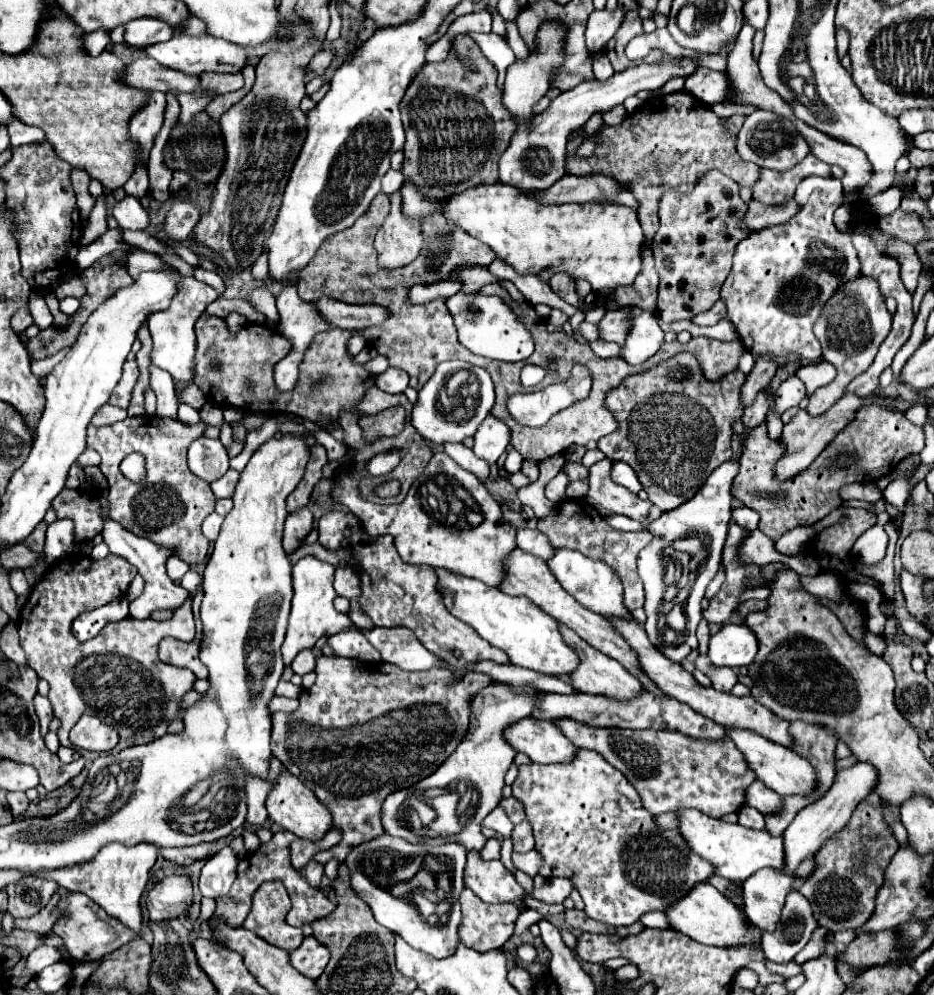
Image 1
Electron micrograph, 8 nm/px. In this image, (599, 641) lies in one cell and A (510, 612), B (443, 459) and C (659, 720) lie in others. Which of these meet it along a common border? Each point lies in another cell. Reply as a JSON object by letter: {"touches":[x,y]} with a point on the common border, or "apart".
{"A":{"touches":[531,604]},"B":{"touches":[505,567]},"C":{"touches":[653,694]}}

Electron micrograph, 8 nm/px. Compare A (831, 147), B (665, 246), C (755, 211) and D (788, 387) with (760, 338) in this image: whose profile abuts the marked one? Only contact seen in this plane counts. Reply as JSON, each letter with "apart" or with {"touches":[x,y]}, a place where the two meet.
{"A":{"touches":[842,187]},"B":{"touches":[731,263]},"C":{"touches":[783,222]},"D":"apart"}

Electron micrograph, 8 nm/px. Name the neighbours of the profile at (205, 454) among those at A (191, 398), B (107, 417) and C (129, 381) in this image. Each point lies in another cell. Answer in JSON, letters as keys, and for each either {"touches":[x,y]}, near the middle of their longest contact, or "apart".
{"A":"apart","B":"apart","C":"apart"}

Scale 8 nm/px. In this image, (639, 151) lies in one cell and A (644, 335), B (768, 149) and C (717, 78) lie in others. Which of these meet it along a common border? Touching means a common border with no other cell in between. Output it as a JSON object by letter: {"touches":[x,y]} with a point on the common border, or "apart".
{"A":{"touches":[644,309]},"B":{"touches":[738,152]},"C":{"touches":[696,98]}}

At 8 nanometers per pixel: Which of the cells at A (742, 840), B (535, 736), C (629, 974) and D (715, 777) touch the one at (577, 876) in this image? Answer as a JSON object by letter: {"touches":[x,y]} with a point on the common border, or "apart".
{"A":{"touches":[695,852]},"B":{"touches":[557,762]},"C":"apart","D":{"touches":[622,774]}}

